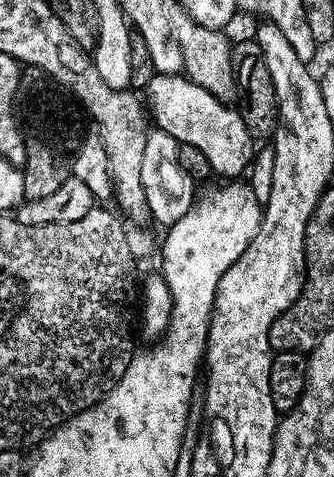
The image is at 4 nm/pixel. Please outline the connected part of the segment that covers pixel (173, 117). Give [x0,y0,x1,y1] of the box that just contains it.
[146,73,254,179]

